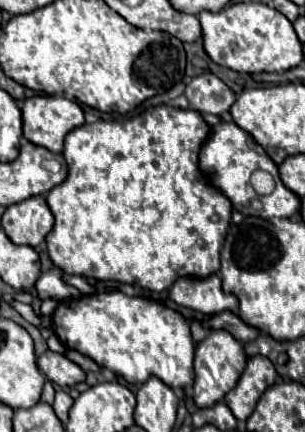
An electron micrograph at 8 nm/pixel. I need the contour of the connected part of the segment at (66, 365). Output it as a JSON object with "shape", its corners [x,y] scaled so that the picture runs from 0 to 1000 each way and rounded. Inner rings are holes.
{"shape":[[[177,813],[138,817],[125,826],[125,850],[190,896],[243,896],[282,882],[282,863],[269,859],[262,845],[236,840],[216,822],[197,822]]]}

